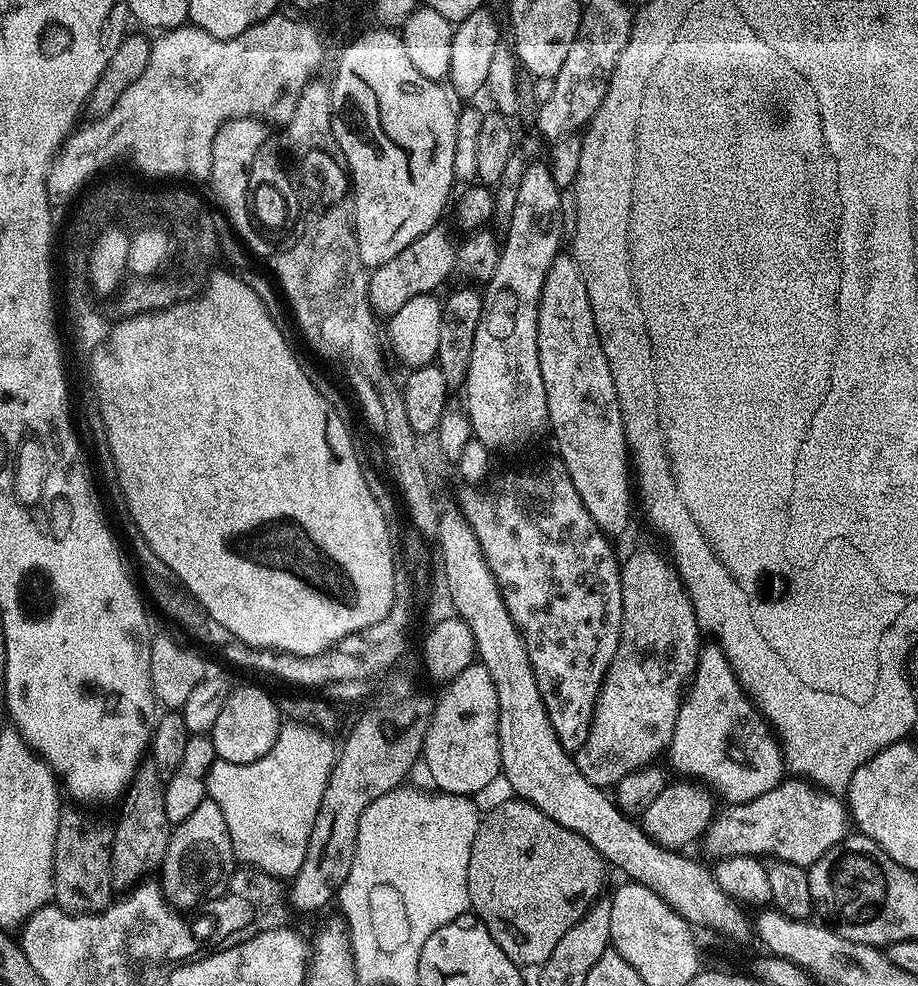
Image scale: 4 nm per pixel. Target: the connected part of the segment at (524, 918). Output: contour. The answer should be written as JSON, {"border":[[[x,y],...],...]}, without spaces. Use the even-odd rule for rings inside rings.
{"border":[[[511,799],[502,801],[489,816],[487,813],[474,834],[468,902],[502,954],[517,966],[535,969],[546,963],[554,946],[562,942],[562,934],[582,919],[601,895],[606,861],[574,830],[566,830],[527,800]]]}

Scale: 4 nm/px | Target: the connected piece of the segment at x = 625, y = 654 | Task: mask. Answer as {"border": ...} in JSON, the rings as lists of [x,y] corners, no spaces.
{"border":[[[636,548],[628,557],[623,557],[620,566],[622,626],[618,650],[604,675],[604,684],[592,715],[590,734],[586,734],[586,742],[582,742],[582,746],[574,752],[578,770],[582,770],[585,778],[594,782],[594,786],[605,790],[611,789],[627,772],[636,771],[636,756],[656,756],[667,749],[674,734],[682,693],[700,656],[701,648],[672,648],[672,638],[668,638],[668,568],[673,561],[665,556],[656,548]]]}

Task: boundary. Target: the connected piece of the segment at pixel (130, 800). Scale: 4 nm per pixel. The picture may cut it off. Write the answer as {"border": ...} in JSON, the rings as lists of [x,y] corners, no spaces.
{"border":[[[141,759],[132,780],[122,793],[124,801],[114,819],[112,830],[112,887],[124,890],[135,885],[147,872],[155,873],[164,861],[166,846],[172,837],[174,825],[166,818],[164,805],[165,781],[151,759]]]}

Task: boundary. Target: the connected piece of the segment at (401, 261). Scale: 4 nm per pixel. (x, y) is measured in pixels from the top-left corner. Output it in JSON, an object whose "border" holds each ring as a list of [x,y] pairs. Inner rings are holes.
{"border":[[[437,226],[426,230],[426,234],[414,238],[414,242],[410,242],[410,246],[402,250],[402,254],[394,254],[390,262],[371,269],[368,278],[368,297],[377,313],[384,313],[385,317],[391,318],[395,312],[402,310],[402,306],[406,306],[406,302],[410,302],[410,298],[435,293],[435,288],[446,283],[448,275],[454,270],[457,271],[457,268],[457,241],[452,241],[451,234],[444,226]]]}

